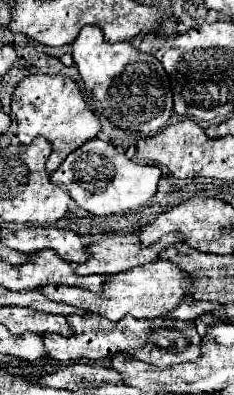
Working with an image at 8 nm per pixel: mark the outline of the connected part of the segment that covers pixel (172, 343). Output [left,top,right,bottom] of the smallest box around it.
[41,314,201,368]

